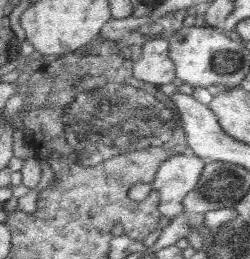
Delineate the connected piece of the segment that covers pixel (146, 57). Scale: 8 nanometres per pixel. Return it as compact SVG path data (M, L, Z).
M156 38L140 45L136 51L132 74L135 79L155 86L172 83L175 75L175 64L169 58L169 40Z

